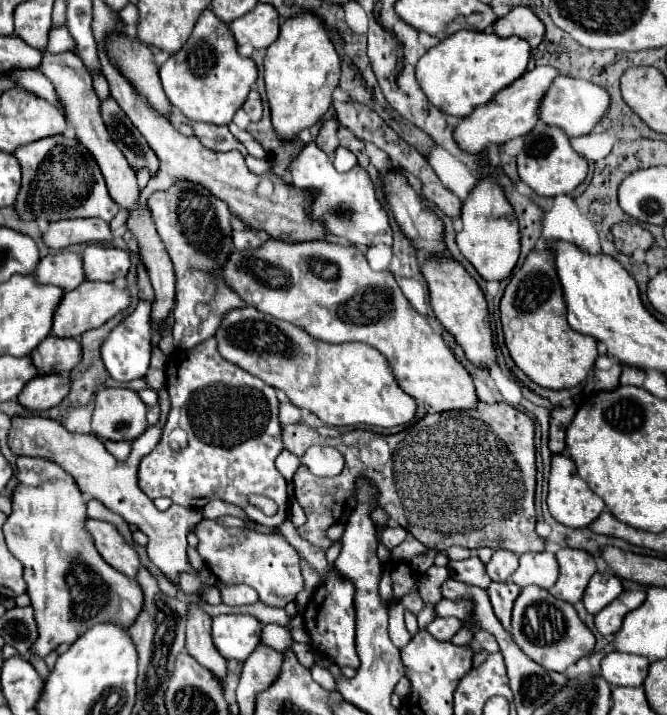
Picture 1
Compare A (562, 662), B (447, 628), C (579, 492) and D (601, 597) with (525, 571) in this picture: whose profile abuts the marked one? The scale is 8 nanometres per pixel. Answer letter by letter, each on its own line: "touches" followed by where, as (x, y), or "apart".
A: touches (535, 585)
B: apart
C: apart
D: apart

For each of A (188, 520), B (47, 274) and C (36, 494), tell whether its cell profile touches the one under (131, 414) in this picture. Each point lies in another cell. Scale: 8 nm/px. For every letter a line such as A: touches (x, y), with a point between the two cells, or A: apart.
A: touches (140, 433)
B: apart
C: apart

